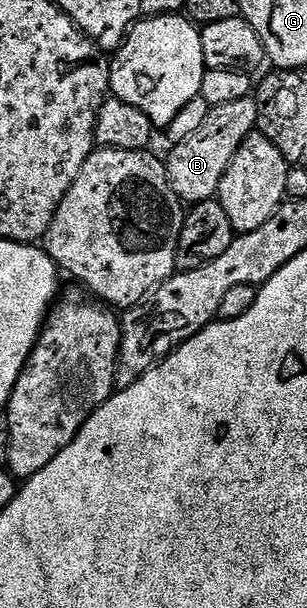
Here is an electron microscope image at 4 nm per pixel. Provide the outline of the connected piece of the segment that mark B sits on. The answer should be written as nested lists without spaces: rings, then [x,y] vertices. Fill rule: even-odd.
[[[247,98],[240,102],[228,102],[228,106],[211,108],[204,126],[184,142],[173,145],[169,150],[170,157],[165,157],[166,177],[170,189],[183,205],[193,206],[217,197],[218,187],[232,162],[236,150],[257,129],[258,101]]]

